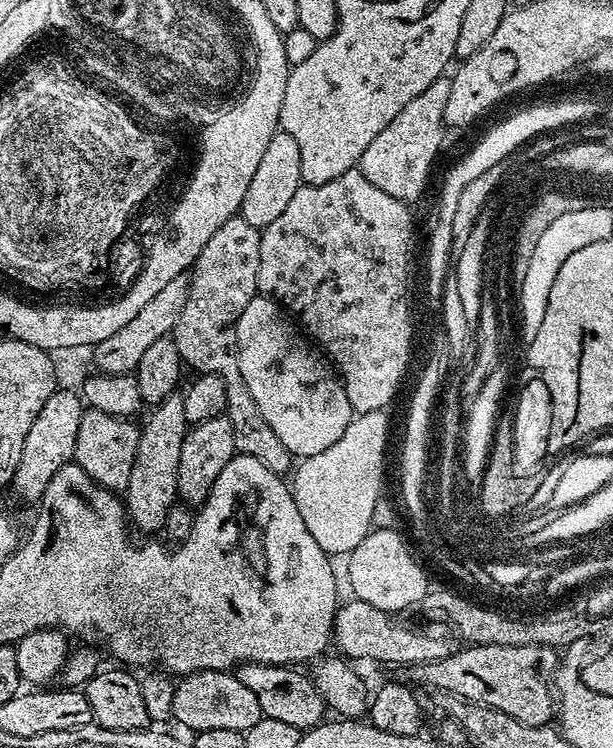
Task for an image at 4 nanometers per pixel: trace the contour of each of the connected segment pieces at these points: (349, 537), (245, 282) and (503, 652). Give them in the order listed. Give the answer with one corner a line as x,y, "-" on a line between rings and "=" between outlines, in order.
387,411
361,412
346,426
346,434
322,454
303,457
290,476
292,497
314,542
329,554
349,554
373,530
374,504
382,497
384,451
388,448
=
239,214
230,217
222,226
218,226
218,231
214,233
214,238
202,246
198,258
192,263
190,275
190,298
186,298
186,306
182,306
182,314
178,318
176,325
172,327
170,333
174,346
178,346
178,354
185,365
193,368
196,374
214,374
226,382
226,415
230,418
230,426
234,426
234,446
237,453
250,458
258,458
264,466
281,474
288,474
293,471
294,457
286,446
282,446
282,441
274,430
270,430
270,425
266,418
262,418
262,410
258,410
258,402
254,402
254,397
250,394
250,389
246,386
246,378
242,378
240,367
238,366
238,342
236,341
236,323
246,310
246,305
258,294
256,283
258,282
258,250
260,249
261,229
250,226
246,218
=
474,644
449,651
446,658
434,662
413,664
407,669
407,679
432,692
449,692
471,704
490,706
518,718
531,728
543,728
554,716
554,677
558,667
558,652
541,644
534,646
494,646

